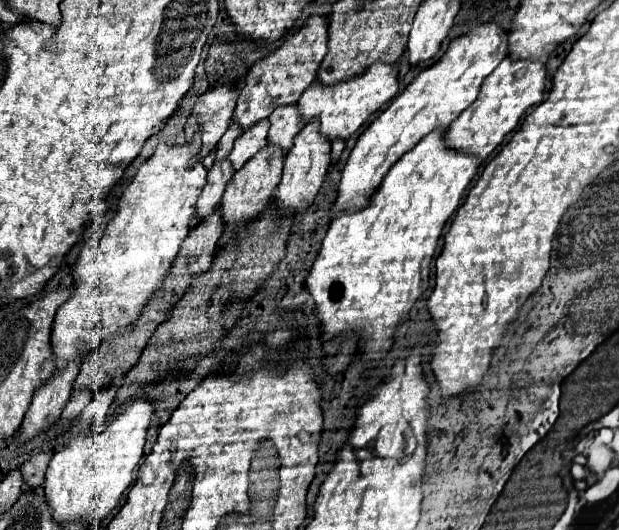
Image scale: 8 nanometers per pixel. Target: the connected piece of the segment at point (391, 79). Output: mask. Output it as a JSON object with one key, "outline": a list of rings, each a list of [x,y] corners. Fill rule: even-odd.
{"outline":[[[375,63],[371,65],[361,77],[333,85],[333,87],[323,87],[321,83],[313,83],[299,99],[301,107],[301,121],[319,121],[319,131],[325,135],[327,141],[343,139],[347,141],[373,113],[377,113],[385,103],[389,103],[399,91],[399,81],[397,81],[397,67],[395,65],[383,65]]]}

